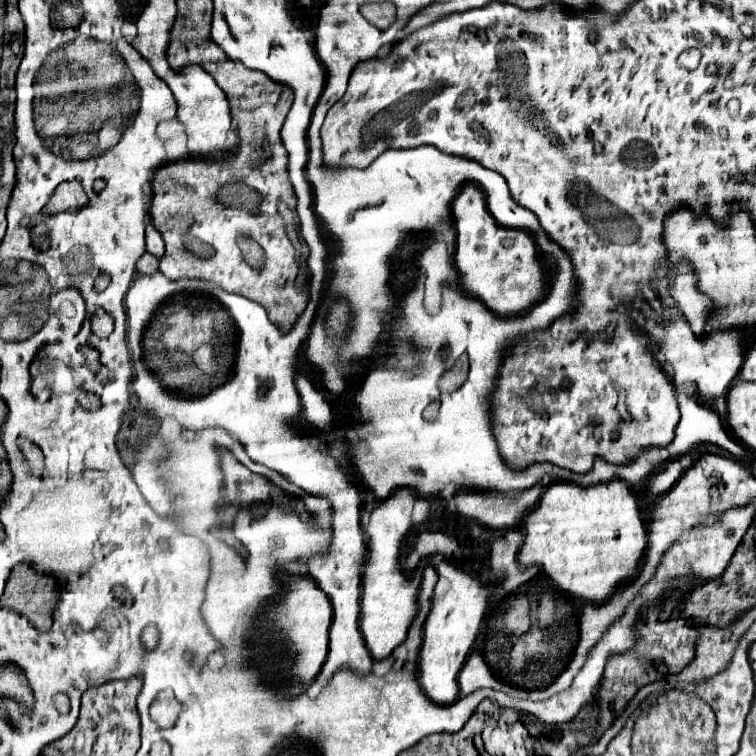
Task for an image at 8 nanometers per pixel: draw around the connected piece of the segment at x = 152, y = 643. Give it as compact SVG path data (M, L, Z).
M155 625L145 627L145 629L143 629L143 633L141 633L141 641L143 641L143 647L145 647L147 651L155 649L155 647L157 647L157 643L159 643L159 629L157 629Z

